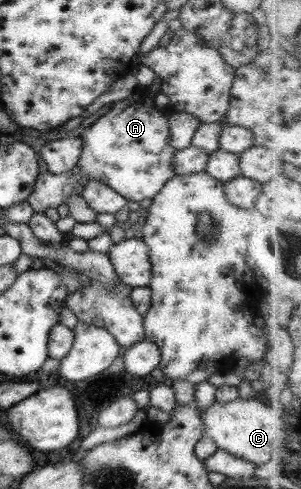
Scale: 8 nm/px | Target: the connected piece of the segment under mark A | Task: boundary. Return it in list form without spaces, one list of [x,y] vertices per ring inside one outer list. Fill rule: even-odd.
[[[159,76],[153,77],[150,87],[137,89],[127,99],[111,103],[109,111],[102,113],[80,134],[82,150],[73,170],[65,174],[37,175],[26,202],[34,213],[43,213],[47,207],[57,207],[66,197],[79,194],[85,182],[97,180],[110,187],[126,201],[153,199],[163,184],[175,176],[171,163],[173,149],[168,144],[168,125],[162,110],[154,104],[154,96],[159,93]]]

